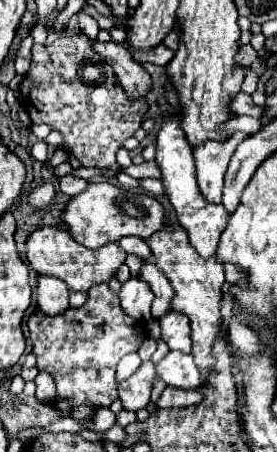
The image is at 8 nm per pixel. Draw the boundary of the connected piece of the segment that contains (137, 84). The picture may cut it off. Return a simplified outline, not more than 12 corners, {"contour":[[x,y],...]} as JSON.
{"contour":[[91,40],[129,96],[145,98],[151,76],[127,48]]}

